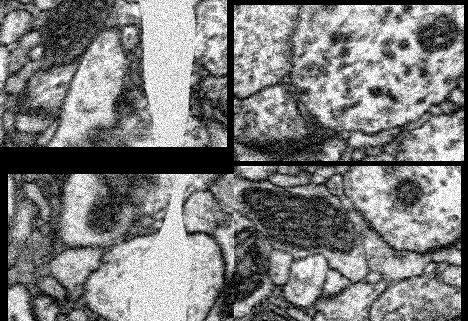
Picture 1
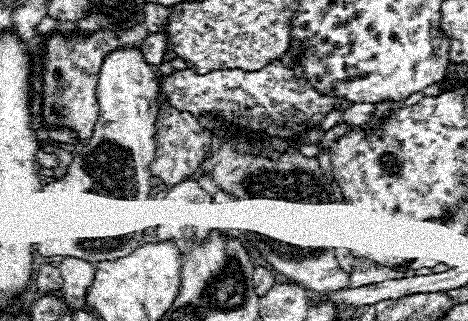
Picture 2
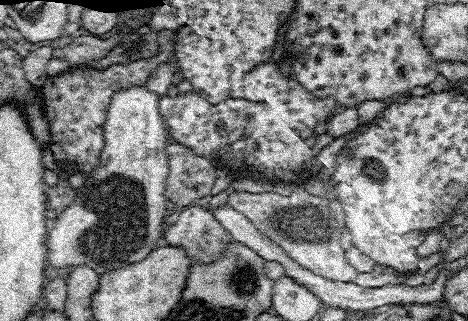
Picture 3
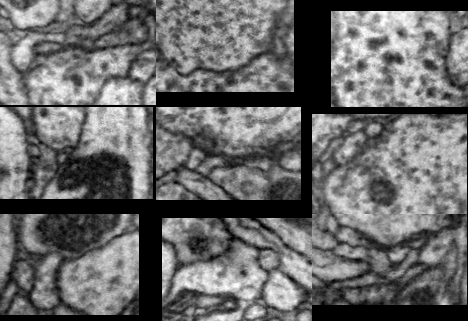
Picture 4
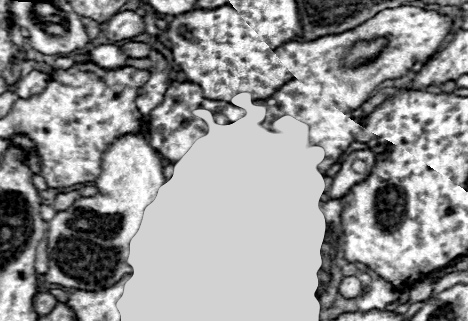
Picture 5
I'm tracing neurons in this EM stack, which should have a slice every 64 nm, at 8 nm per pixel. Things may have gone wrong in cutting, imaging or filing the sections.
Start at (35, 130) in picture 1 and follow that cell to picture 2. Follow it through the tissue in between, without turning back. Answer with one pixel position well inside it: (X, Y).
(65, 136)

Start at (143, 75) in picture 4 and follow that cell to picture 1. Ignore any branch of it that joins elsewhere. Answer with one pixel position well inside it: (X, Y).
(130, 37)

